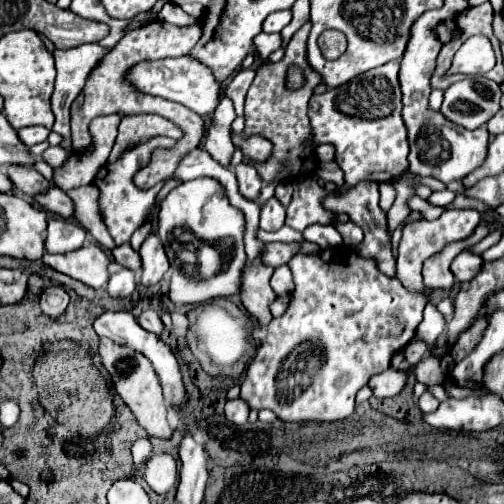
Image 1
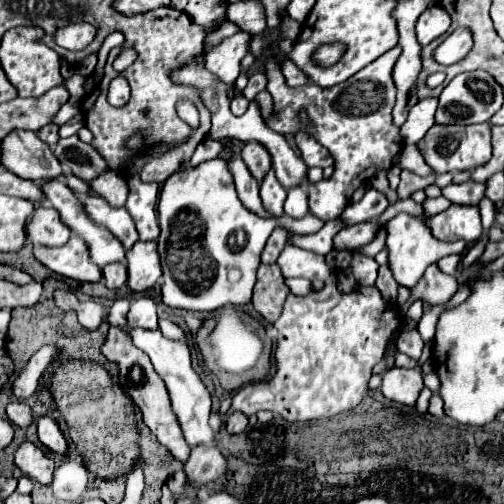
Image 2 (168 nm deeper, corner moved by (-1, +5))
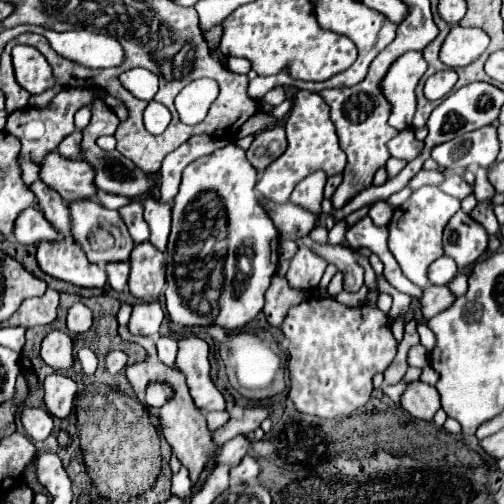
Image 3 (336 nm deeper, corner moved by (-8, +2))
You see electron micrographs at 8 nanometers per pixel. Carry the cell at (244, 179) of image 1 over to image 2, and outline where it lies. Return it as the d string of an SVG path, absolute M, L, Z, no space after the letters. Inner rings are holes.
M251 141L251 143L247 143L243 147L241 159L245 161L245 165L253 173L253 177L257 177L257 181L261 181L265 177L265 173L271 169L271 155L269 155L269 151L261 143L257 143L257 141Z

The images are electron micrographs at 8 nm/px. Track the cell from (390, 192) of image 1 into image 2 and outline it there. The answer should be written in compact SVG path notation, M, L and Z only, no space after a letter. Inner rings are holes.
M371 187L363 195L363 199L359 203L351 203L349 211L343 211L339 219L345 225L355 225L355 223L361 223L361 221L373 221L387 209L387 205L389 205L387 197Z

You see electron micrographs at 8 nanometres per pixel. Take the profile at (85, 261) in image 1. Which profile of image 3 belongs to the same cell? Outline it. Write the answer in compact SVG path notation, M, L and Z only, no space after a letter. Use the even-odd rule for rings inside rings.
M62 236L54 242L42 242L36 252L38 266L60 280L82 288L104 288L106 272L88 262L84 250L72 236Z

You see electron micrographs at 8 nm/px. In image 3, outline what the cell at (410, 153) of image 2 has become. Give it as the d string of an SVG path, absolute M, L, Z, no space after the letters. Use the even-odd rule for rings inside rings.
M412 128L400 132L396 138L392 138L388 142L388 150L392 152L392 156L394 158L402 158L406 162L410 162L412 158L418 158L422 148L424 148L424 142L418 142L414 138L414 130Z

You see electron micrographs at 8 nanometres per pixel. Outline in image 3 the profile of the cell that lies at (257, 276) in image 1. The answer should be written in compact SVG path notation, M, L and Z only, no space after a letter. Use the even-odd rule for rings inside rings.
M272 276L272 284L266 292L266 304L264 304L264 314L266 320L272 326L282 326L288 310L304 300L304 292L296 290L288 284L284 276Z

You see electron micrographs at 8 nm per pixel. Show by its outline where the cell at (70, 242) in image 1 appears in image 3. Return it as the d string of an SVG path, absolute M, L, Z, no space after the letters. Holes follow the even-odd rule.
M30 206L16 218L14 236L20 244L36 244L42 240L56 240L60 234L38 208Z

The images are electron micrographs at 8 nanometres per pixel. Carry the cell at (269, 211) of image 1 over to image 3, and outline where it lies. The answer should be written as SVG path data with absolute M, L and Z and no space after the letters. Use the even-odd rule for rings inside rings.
M308 90L298 92L296 104L286 118L284 130L286 130L286 138L288 138L286 152L262 172L262 176L256 184L258 194L262 194L264 198L268 198L276 204L286 204L294 186L304 176L308 176L312 170L324 170L326 176L332 176L332 174L342 172L346 166L346 154L338 146L338 136L336 136L334 124L330 122L330 110L318 94L308 92Z

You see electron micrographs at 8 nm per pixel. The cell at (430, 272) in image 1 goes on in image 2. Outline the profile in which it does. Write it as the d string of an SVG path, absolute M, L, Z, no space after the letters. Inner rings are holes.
M433 263L423 273L421 281L415 287L411 287L411 296L404 305L399 307L399 311L404 314L408 307L418 299L427 301L431 307L445 305L457 293L457 289L459 289L459 285L457 285L455 277L437 271L437 265Z

